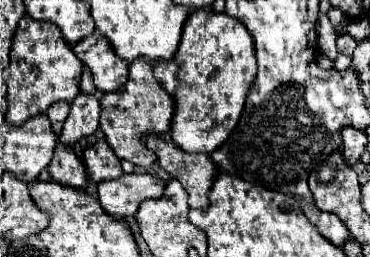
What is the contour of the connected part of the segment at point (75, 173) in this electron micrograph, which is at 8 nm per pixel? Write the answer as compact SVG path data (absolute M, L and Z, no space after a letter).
M56 146L54 158L50 162L50 180L74 190L86 188L86 170L74 150L66 150L62 146Z

